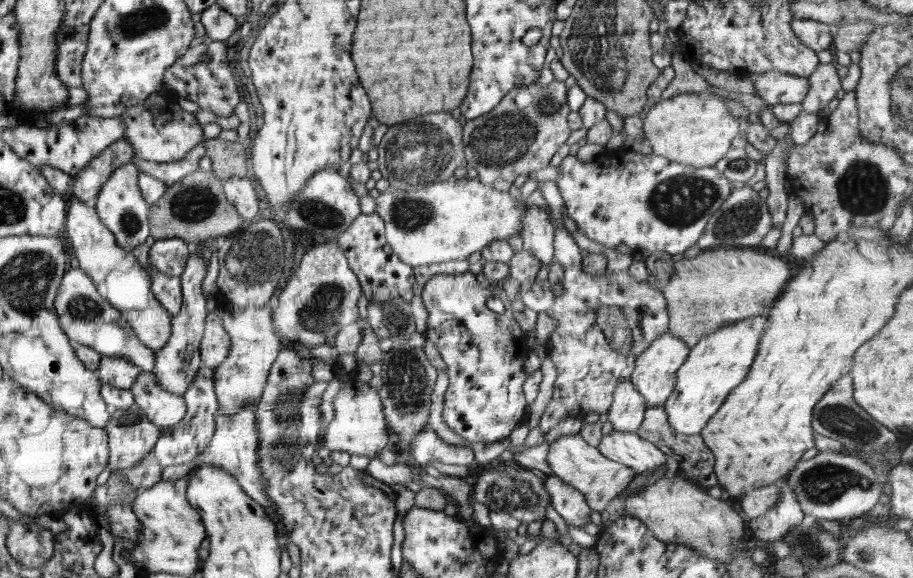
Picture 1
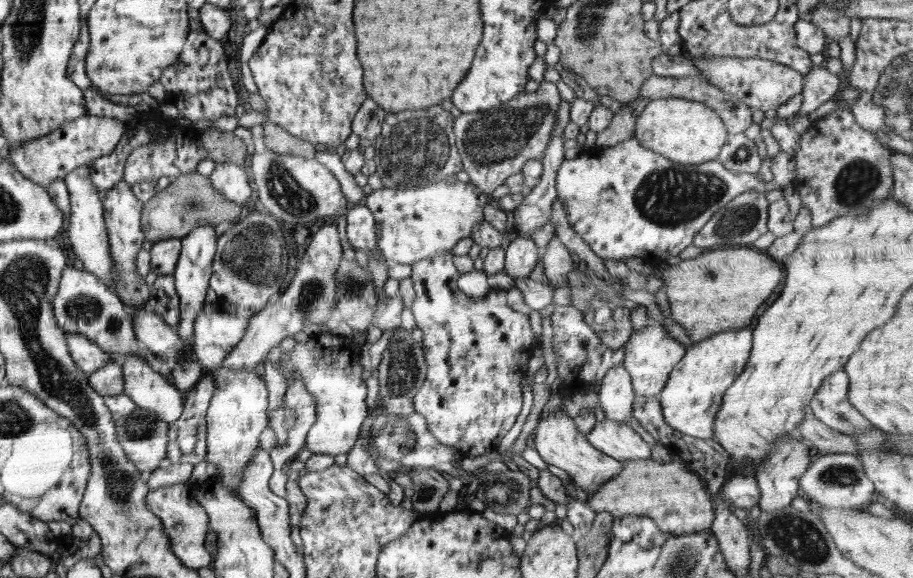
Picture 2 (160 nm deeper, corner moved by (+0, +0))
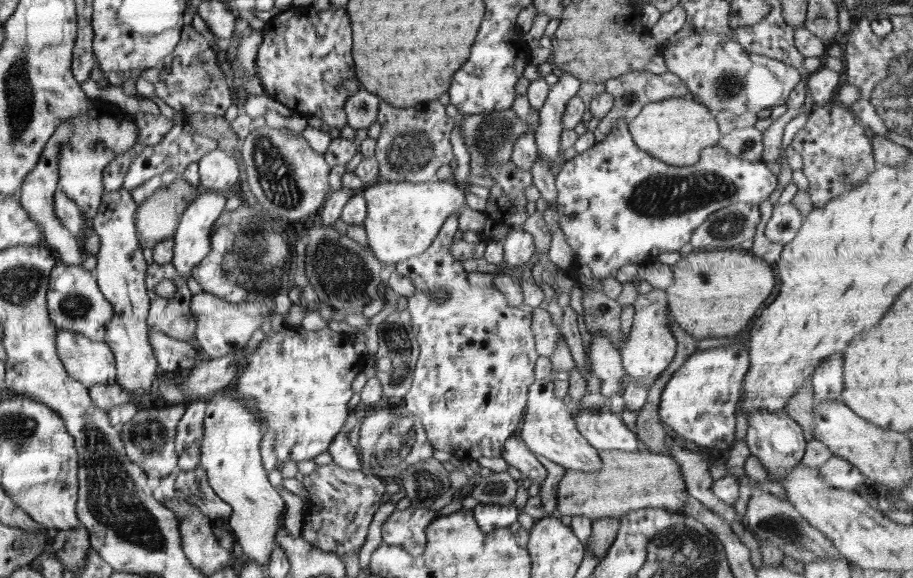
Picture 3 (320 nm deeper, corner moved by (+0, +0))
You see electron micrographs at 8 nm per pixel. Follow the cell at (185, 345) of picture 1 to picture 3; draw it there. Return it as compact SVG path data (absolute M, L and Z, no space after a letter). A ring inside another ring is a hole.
M206 189L198 196L198 200L192 201L182 213L178 228L173 236L175 247L171 262L187 280L191 277L194 267L211 251L210 235L214 228L214 222L218 220L225 204L226 198L219 192Z

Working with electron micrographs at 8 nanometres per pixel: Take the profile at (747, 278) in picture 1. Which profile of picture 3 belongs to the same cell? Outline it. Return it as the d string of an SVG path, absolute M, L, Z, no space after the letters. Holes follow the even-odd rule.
M742 249L698 250L672 267L673 283L665 290L669 314L697 341L739 335L776 286L770 263Z

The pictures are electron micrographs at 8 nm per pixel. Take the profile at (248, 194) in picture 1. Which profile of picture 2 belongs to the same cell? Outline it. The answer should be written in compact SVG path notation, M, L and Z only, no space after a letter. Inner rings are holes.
M232 161L216 163L209 176L212 187L228 201L246 204L252 195L252 184L244 166Z

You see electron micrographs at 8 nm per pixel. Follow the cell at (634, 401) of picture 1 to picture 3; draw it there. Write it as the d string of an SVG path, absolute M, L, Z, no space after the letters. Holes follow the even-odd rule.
M592 334L590 344L591 369L602 381L601 392L606 397L619 394L622 379L626 376L623 369L620 349L617 349L604 334Z

